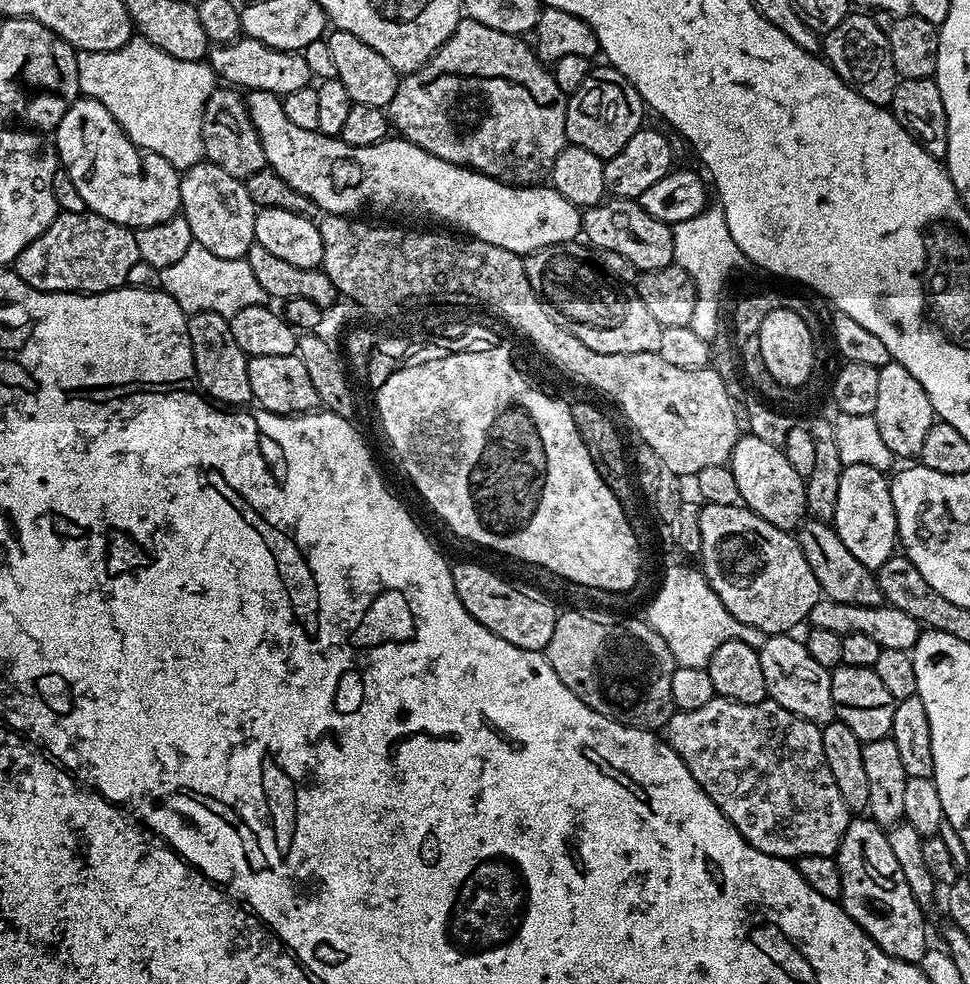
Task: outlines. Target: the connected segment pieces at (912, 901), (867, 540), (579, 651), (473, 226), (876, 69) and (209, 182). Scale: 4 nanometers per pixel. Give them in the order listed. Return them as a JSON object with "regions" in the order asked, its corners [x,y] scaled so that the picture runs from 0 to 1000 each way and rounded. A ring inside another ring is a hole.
{"regions":[[[[898,831],[875,832],[861,872],[868,888],[865,918],[869,919],[872,929],[889,941],[891,948],[910,967],[930,978],[947,980],[959,962],[957,947],[953,944],[955,927],[942,909],[938,909],[938,899],[930,889],[930,880],[926,880],[926,872],[922,872],[922,864],[918,864],[914,845]]],[[[871,472],[868,486],[864,486],[864,514],[857,532],[864,547],[868,547],[868,555],[872,555],[889,575],[900,579],[909,576],[926,557],[924,519],[916,485],[901,478],[901,474]]],[[[606,620],[581,621],[574,625],[571,644],[567,644],[563,660],[571,685],[616,726],[647,740],[684,741],[698,723],[691,692],[699,676],[682,644],[673,640],[664,628],[634,630],[627,620],[613,624]]],[[[267,91],[257,95],[254,98],[256,116],[268,137],[275,170],[286,175],[296,187],[303,189],[307,197],[315,197],[315,201],[330,210],[331,216],[363,220],[378,207],[396,207],[400,215],[409,215],[412,220],[430,220],[433,224],[442,224],[445,227],[442,229],[461,230],[481,238],[488,244],[496,244],[505,250],[518,250],[518,254],[533,258],[547,258],[568,248],[585,248],[599,239],[599,212],[579,201],[579,197],[575,197],[568,189],[520,187],[488,171],[460,165],[415,140],[401,140],[386,148],[361,148],[345,138],[333,138],[329,133],[307,132],[307,128],[295,120],[290,99]]],[[[887,10],[875,11],[874,16],[868,18],[868,22],[864,22],[864,26],[860,26],[860,30],[848,34],[847,57],[884,96],[893,100],[893,104],[901,104],[908,108],[919,107],[926,84],[922,71],[922,59],[918,59],[918,43],[913,43],[913,35],[909,35],[909,30],[903,25],[903,21],[898,15]]],[[[207,165],[186,180],[186,215],[192,226],[196,226],[199,245],[212,250],[216,258],[225,258],[225,262],[251,264],[255,261],[258,250],[264,247],[262,226],[265,214],[251,186],[237,181],[237,177],[225,169]]]]}

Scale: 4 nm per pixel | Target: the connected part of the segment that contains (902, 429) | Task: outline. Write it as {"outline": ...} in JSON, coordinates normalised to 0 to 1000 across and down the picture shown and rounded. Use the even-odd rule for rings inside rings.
{"outline":[[[921,368],[909,372],[906,377],[905,411],[901,420],[905,429],[905,441],[909,441],[909,449],[918,453],[921,464],[947,464],[951,449],[963,429],[959,404],[955,396],[951,396],[951,388],[946,388],[946,384],[942,384],[942,380],[938,380],[932,370]]]}

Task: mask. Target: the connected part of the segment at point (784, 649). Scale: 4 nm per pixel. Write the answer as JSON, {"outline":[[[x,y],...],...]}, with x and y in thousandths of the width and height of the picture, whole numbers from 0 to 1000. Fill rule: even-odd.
{"outline":[[[796,644],[782,659],[790,701],[793,708],[802,713],[802,717],[814,722],[836,736],[848,738],[860,730],[860,709],[856,705],[858,684],[855,680],[843,677],[839,669],[835,669],[828,649],[820,650],[819,647],[816,644]]]}

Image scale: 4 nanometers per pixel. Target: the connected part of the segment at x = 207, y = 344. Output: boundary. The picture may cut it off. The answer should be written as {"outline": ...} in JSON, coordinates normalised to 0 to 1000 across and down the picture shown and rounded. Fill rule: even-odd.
{"outline":[[[199,317],[194,321],[194,342],[200,360],[202,383],[211,402],[231,413],[261,410],[256,379],[256,363],[237,339],[236,322],[220,317]]]}

